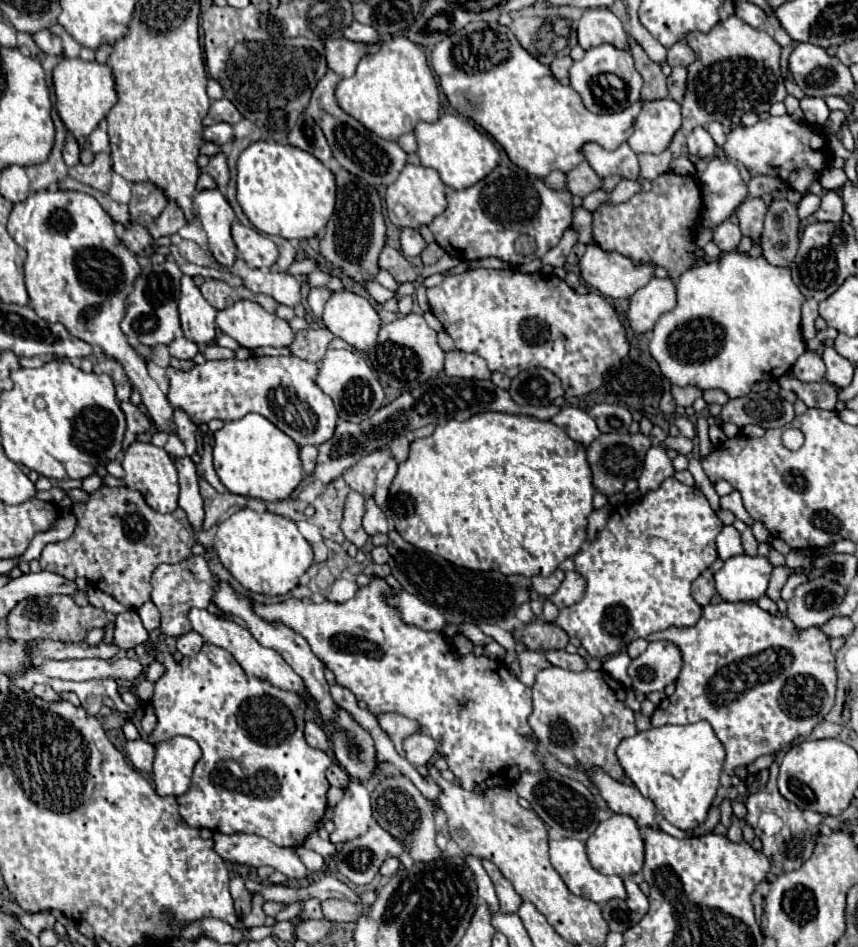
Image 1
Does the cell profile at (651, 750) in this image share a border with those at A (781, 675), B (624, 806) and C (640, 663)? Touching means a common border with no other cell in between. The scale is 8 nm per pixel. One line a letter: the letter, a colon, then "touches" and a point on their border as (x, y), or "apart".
A: touches (711, 728)
B: touches (644, 796)
C: apart

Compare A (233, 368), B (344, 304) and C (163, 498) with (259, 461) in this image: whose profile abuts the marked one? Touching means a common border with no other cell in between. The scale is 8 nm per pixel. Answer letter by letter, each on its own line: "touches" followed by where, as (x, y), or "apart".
A: touches (267, 420)
B: apart
C: apart

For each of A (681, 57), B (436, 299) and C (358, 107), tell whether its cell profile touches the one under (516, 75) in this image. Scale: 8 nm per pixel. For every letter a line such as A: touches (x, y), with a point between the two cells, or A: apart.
A: apart
B: apart
C: touches (435, 76)

